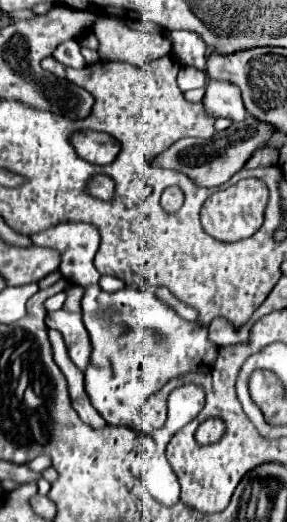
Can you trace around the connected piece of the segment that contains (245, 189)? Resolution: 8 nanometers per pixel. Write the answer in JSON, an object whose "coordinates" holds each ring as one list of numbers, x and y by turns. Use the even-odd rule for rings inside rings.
{"coordinates":[[241,179,239,183,215,191,201,207,201,225,203,229,219,241,239,241,251,237,263,225,263,209,267,207,269,191,261,179]]}

